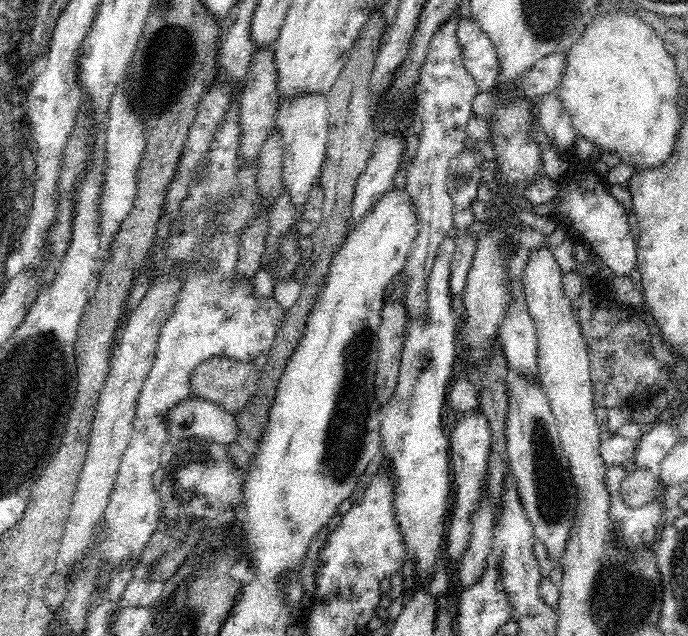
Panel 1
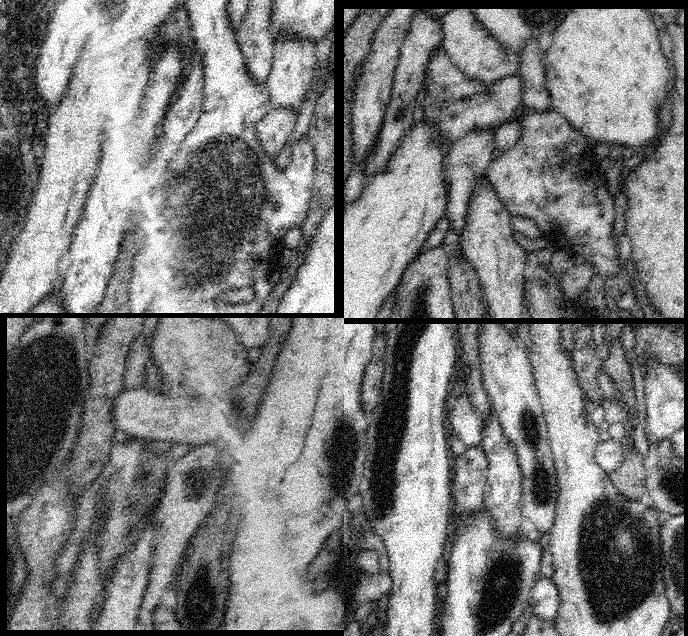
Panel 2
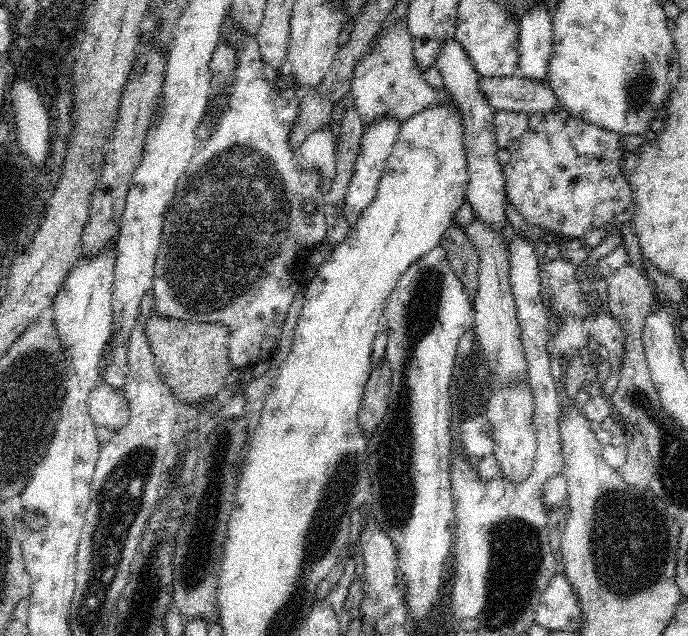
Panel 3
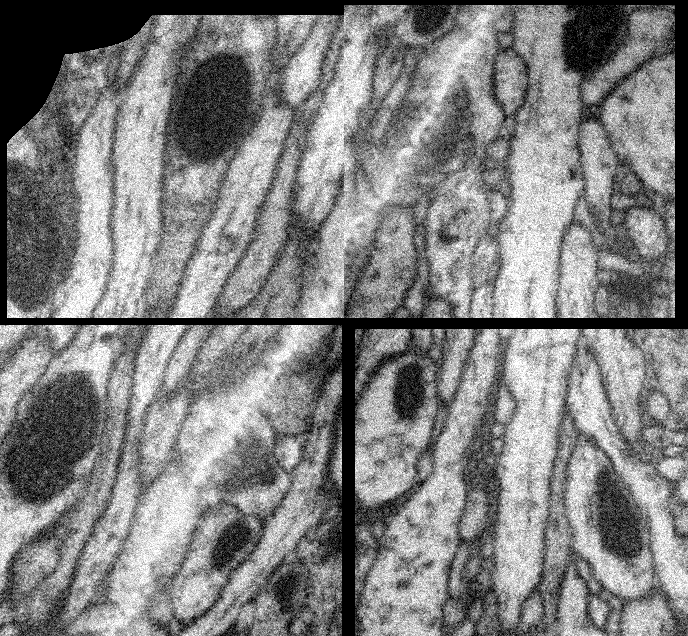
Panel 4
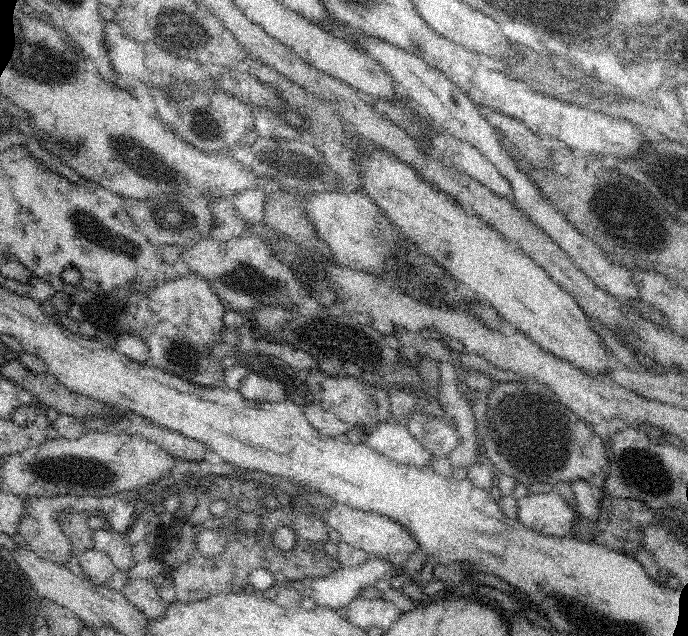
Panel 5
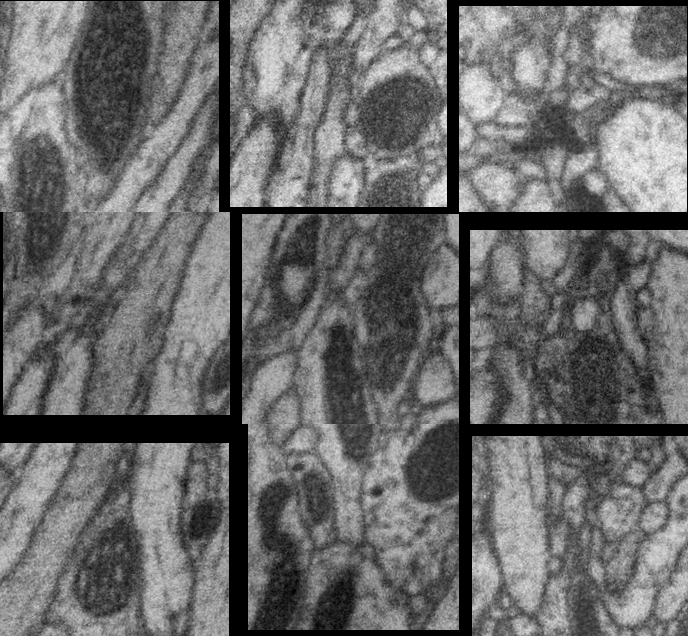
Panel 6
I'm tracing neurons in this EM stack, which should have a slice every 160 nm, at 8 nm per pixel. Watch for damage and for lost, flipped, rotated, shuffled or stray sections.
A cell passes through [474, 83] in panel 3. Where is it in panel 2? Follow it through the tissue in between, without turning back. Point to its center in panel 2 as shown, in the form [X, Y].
[489, 245]

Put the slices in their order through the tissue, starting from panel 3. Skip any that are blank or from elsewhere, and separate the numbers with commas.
3, 2, 1, 4, 5, 6

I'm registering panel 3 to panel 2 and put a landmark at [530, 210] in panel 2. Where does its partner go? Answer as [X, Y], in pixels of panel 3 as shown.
[537, 209]

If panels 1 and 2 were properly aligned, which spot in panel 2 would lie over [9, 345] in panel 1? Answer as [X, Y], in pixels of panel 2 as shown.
[18, 346]

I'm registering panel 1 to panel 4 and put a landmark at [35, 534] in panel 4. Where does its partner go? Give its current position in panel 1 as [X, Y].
[0, 511]

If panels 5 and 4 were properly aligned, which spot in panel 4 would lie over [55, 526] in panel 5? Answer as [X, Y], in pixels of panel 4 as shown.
[684, 554]

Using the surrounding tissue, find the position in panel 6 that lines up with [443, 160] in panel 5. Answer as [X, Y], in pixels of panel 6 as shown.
[168, 265]

